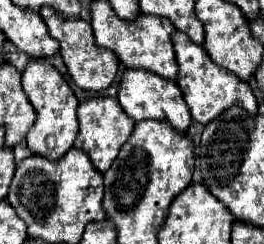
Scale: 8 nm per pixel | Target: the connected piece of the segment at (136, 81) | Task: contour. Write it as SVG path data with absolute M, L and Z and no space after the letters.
M128 69L122 77L120 89L118 89L118 101L122 105L122 109L126 111L126 115L138 123L144 119L154 119L154 121L166 121L170 123L176 131L180 131L182 135L188 131L188 125L192 121L188 105L182 99L182 91L174 81L162 79L150 71L142 71L142 69Z

